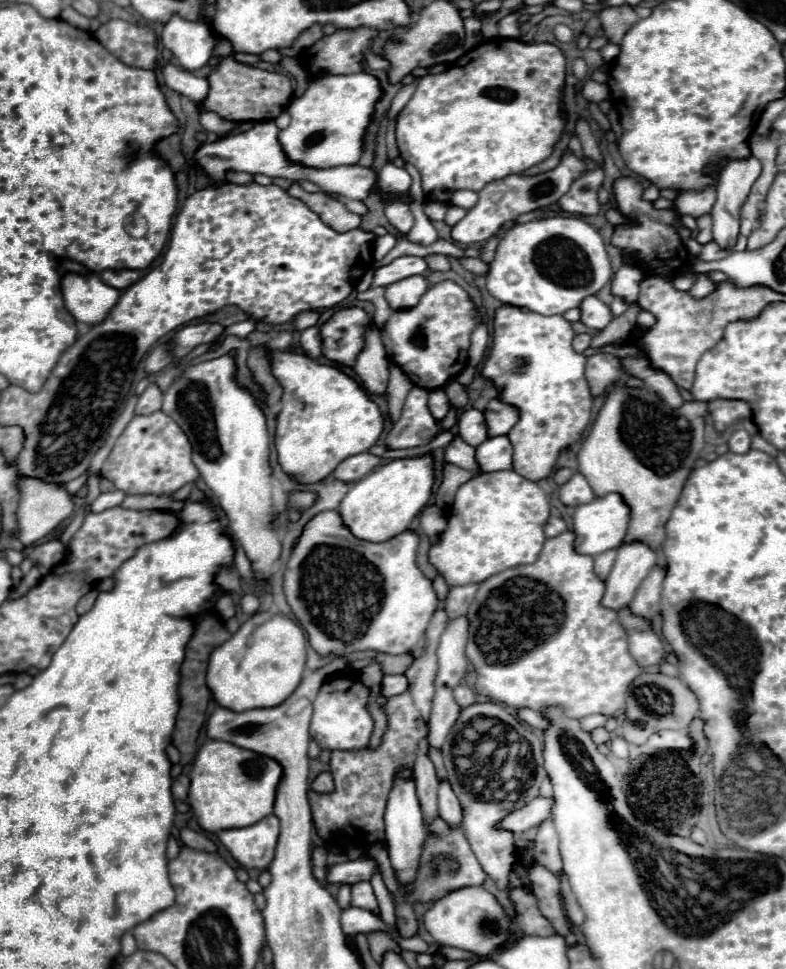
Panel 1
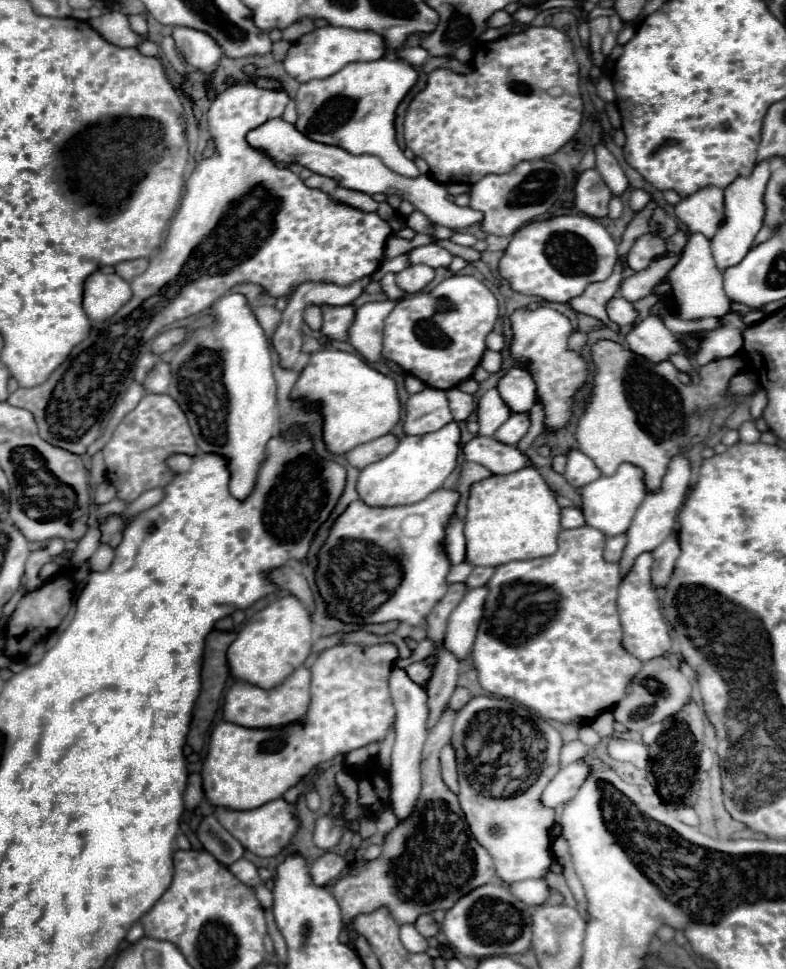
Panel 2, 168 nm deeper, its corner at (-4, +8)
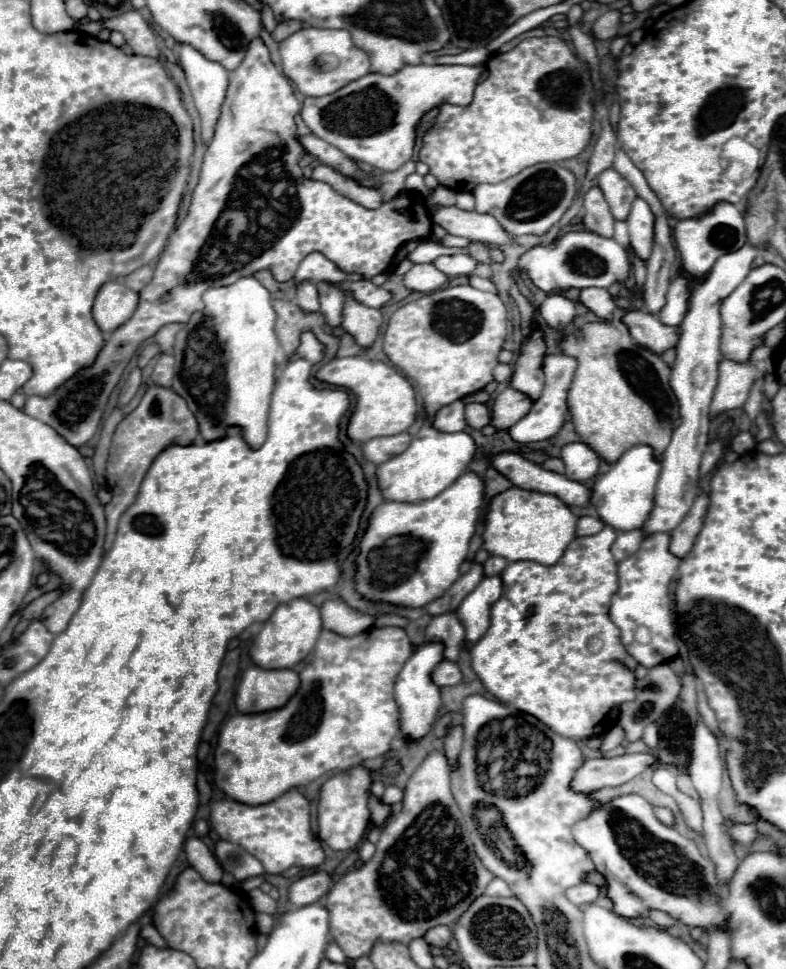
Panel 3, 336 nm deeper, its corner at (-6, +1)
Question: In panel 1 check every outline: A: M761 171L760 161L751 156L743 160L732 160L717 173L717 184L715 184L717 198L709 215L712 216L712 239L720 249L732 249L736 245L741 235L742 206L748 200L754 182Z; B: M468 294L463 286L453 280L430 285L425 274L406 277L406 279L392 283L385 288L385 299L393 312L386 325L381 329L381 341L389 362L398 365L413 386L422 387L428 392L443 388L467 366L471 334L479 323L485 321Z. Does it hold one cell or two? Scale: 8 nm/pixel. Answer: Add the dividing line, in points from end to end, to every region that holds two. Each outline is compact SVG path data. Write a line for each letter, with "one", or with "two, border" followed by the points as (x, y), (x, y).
A: one
B: two, border (430, 285), (413, 306), (393, 310)

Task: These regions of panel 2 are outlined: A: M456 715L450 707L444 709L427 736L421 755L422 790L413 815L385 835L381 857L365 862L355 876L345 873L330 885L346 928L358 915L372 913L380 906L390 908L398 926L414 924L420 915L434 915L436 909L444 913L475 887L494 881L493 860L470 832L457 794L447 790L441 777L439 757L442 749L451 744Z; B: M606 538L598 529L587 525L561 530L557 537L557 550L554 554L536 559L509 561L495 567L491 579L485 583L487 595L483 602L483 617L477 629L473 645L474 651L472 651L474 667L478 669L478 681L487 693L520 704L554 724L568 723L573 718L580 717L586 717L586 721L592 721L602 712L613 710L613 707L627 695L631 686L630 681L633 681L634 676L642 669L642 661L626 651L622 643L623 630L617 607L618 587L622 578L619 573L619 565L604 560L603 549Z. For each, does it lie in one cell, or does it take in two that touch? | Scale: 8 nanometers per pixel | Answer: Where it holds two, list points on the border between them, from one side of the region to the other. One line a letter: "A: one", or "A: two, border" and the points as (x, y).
A: one
B: one

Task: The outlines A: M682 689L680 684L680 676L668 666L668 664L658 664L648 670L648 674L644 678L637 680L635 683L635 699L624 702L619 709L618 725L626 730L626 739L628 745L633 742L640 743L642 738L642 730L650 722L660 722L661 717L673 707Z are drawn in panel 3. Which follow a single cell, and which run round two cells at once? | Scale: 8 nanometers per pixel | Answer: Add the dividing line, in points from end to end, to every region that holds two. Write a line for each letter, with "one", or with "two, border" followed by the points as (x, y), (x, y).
A: one

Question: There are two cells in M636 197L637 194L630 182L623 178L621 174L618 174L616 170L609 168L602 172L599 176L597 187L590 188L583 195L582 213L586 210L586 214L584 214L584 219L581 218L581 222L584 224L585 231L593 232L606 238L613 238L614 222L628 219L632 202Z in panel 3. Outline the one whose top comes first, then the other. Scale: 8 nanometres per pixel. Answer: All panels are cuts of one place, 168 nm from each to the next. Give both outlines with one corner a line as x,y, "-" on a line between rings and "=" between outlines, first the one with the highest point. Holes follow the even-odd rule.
609,168
600,174
597,187
610,205
610,211
612,211
615,221
628,219
632,202
637,197
630,182
618,174
616,170
=
599,187
590,188
583,195
582,213
585,210
584,219
581,218
585,231
613,238
615,218

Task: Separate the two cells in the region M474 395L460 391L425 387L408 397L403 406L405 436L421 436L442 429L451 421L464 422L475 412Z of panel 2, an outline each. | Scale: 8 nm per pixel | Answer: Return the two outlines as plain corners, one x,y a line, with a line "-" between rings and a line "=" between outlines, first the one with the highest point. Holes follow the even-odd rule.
425,387
408,397
403,406
405,436
421,436
442,429
453,421
445,390
=
451,387
445,390
445,395
454,421
464,422
475,412
476,403
473,394
462,392
458,387

